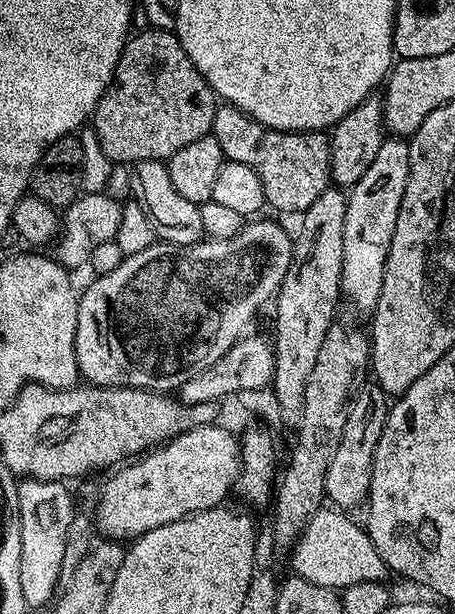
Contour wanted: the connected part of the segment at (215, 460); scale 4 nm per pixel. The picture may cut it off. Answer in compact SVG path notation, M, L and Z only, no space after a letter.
M209 424L183 432L162 446L140 455L134 462L124 463L118 470L111 472L113 474L108 478L107 484L105 482L102 485L101 511L97 516L98 527L107 538L134 538L144 536L149 530L157 530L157 526L177 522L195 512L220 507L226 501L223 499L227 495L232 495L235 479L239 476L240 463L241 440L229 430Z

